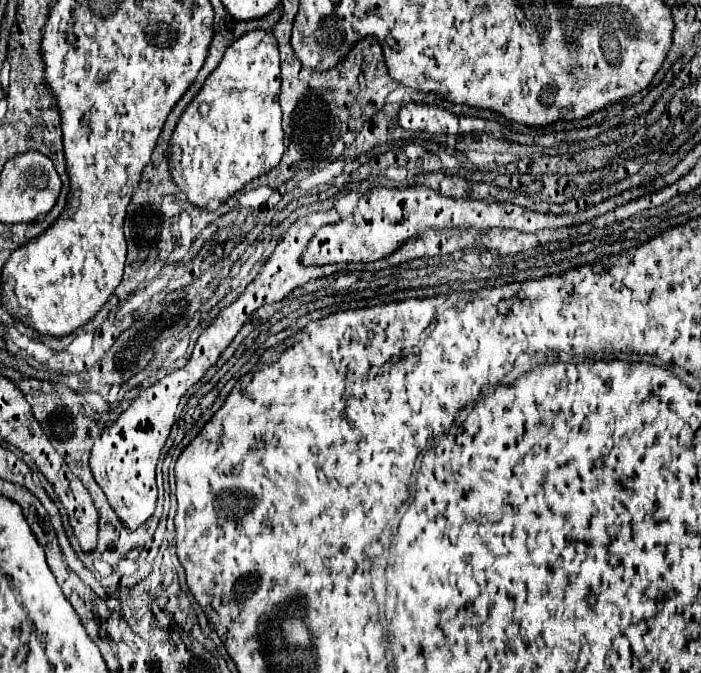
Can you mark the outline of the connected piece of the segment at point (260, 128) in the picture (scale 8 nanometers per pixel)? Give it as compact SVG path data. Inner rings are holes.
M254 29L234 41L220 65L190 101L170 137L170 177L190 205L210 209L212 203L226 203L246 183L280 165L284 143L278 91L280 57L272 33Z

